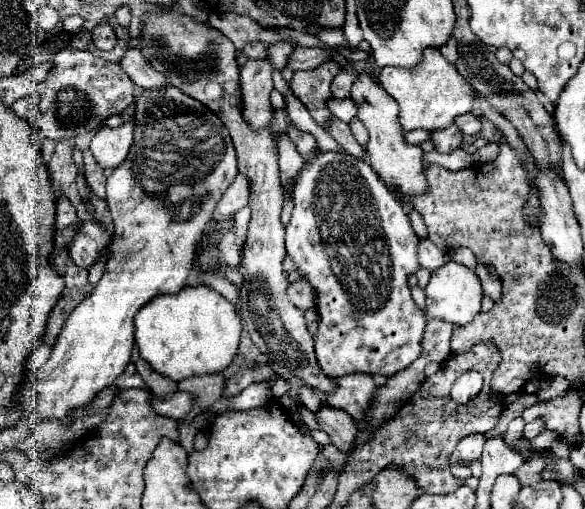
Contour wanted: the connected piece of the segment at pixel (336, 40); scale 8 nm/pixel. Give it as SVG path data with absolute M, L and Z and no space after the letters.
M328 30L328 32L324 32L324 34L318 34L318 38L320 38L324 44L332 46L332 48L338 48L338 46L344 46L344 48L346 48L346 38L344 38L344 34L342 34L340 30Z

